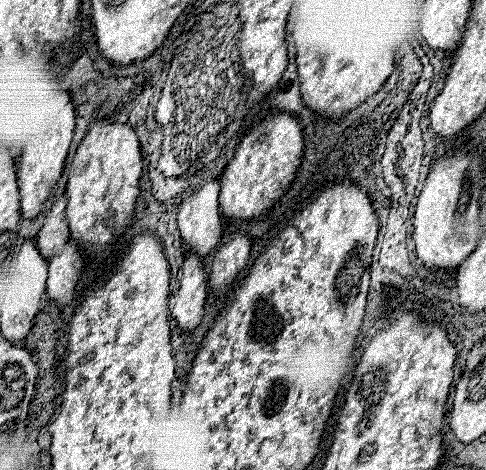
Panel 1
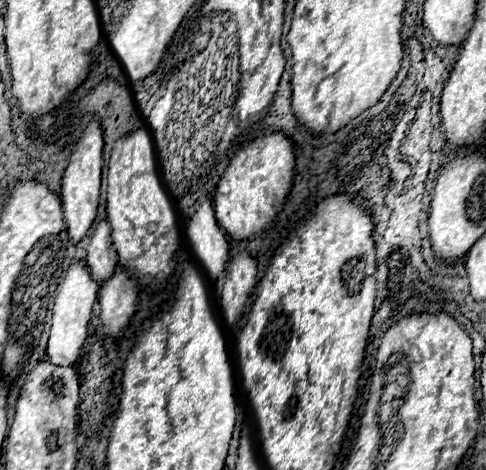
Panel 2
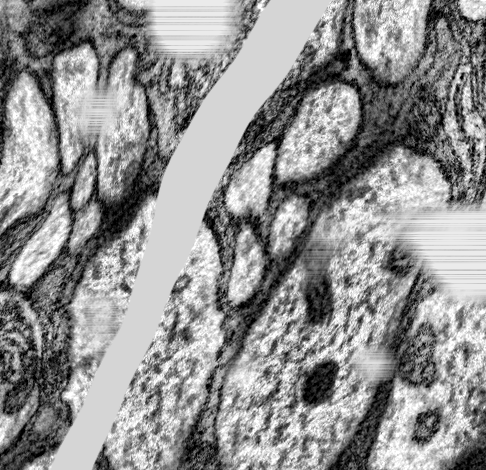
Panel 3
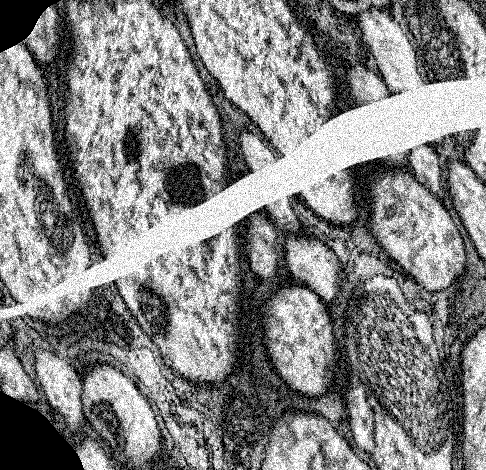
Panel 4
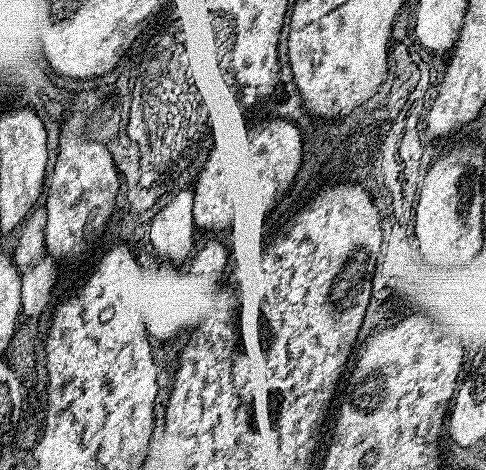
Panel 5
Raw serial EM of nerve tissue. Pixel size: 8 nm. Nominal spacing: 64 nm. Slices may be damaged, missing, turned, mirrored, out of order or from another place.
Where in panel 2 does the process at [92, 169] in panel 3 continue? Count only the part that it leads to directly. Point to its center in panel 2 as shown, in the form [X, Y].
[102, 256]

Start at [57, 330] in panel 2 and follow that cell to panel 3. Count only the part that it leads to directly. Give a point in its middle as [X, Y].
[48, 242]

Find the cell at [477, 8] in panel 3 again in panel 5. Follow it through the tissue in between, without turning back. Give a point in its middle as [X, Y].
[439, 18]

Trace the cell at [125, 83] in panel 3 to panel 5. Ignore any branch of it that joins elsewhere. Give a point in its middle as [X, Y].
[81, 199]

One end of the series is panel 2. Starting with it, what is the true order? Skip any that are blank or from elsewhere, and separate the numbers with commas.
2, 4, 1, 5, 3

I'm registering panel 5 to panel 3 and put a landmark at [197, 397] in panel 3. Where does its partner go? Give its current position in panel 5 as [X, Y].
[140, 427]

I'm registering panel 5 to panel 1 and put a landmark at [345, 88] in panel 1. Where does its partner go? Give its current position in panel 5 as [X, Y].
[343, 97]

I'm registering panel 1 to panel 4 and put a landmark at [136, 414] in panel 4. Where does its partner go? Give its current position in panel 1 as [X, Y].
[435, 212]

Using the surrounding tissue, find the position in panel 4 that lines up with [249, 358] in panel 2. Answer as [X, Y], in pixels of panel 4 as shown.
[195, 152]

